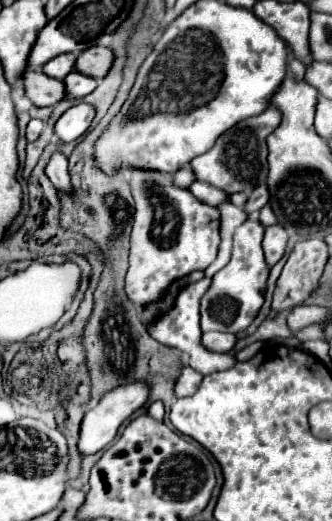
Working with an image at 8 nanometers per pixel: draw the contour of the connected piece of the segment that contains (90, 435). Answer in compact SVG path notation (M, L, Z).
M128 382L128 386L116 386L116 390L110 390L94 408L90 408L82 420L82 428L80 428L80 442L78 448L82 454L94 454L98 450L102 450L104 446L108 446L120 424L130 418L138 408L142 408L148 402L148 382Z

